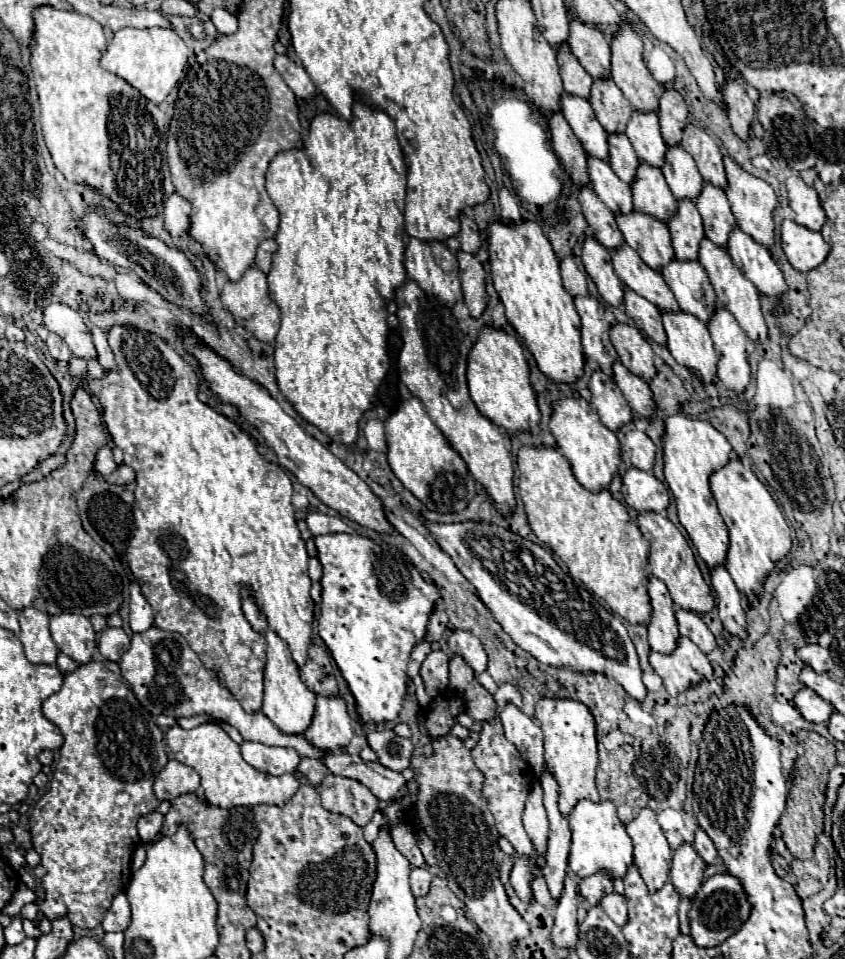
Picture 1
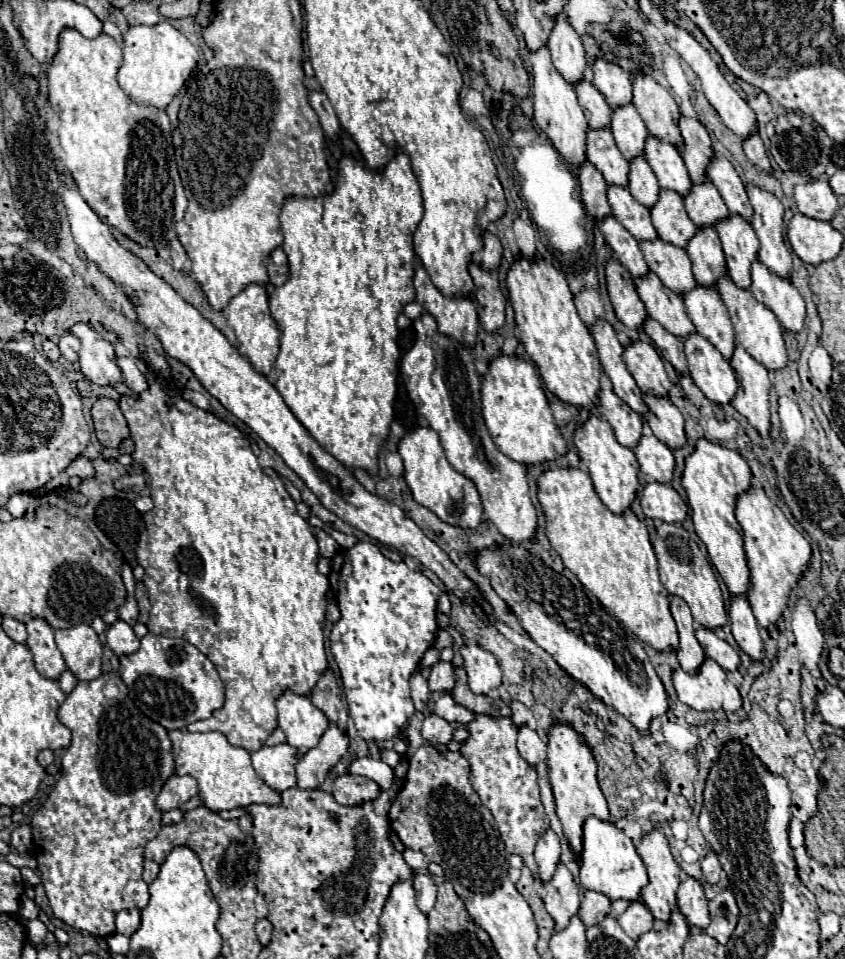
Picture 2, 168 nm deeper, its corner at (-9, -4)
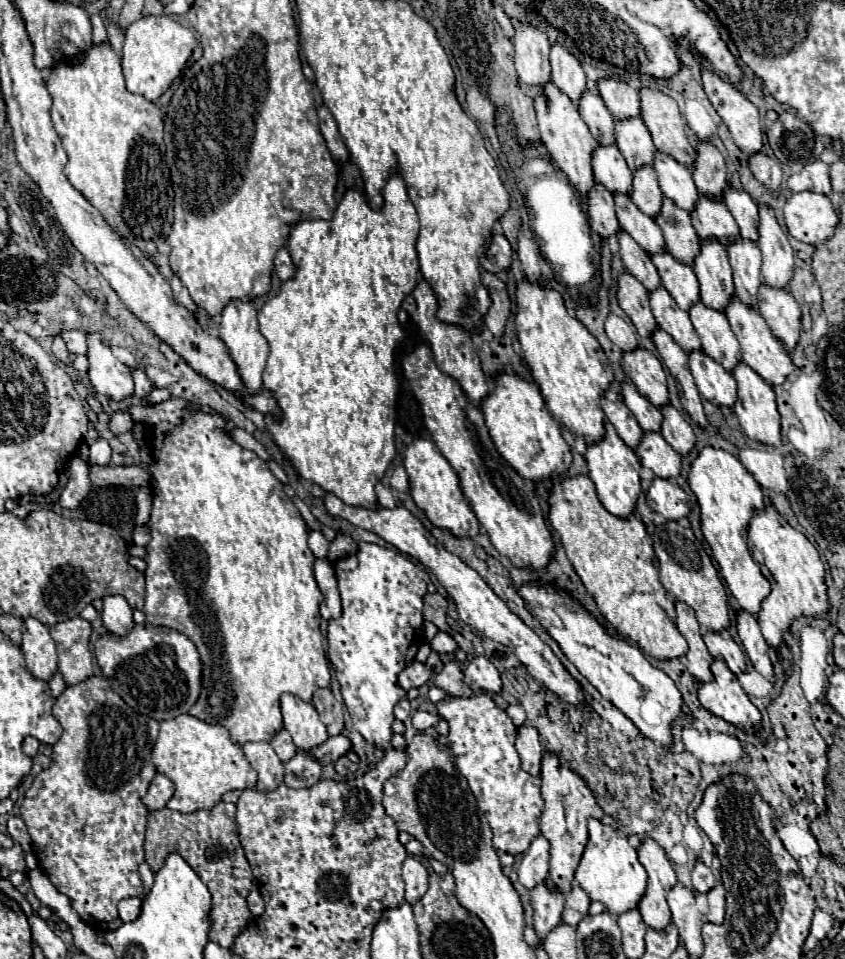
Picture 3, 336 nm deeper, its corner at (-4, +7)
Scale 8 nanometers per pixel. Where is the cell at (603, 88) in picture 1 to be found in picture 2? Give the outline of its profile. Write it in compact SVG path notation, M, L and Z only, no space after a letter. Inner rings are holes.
M624 104L624 106L614 108L610 128L626 160L632 160L644 154L644 138L648 136L648 130L638 110L634 108L634 104Z

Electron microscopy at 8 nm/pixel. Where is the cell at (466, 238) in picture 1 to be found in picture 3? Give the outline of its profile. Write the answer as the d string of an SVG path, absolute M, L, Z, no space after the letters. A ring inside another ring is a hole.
M493 235L493 241L481 261L481 267L489 273L507 271L511 267L511 245L505 239L505 235Z

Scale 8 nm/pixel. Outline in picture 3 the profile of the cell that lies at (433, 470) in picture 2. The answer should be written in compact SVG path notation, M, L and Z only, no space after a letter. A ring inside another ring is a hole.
M415 439L405 449L405 469L409 475L413 501L419 509L423 509L425 517L435 527L447 529L455 537L475 537L479 533L479 521L463 497L457 473L431 439Z

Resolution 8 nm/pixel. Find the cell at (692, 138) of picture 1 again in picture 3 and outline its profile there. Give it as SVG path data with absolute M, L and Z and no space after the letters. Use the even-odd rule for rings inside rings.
M727 187L723 201L739 225L741 237L749 239L749 241L757 241L759 239L759 231L757 231L759 207L757 207L757 203L747 193L735 191L731 187Z

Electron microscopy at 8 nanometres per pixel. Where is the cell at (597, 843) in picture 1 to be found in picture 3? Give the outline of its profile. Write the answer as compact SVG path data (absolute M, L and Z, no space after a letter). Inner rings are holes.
M589 819L589 841L575 871L575 881L589 895L591 901L603 903L607 913L621 915L635 909L645 895L647 871L643 871L643 865L637 859L637 851L629 845L627 837L621 837L611 825Z

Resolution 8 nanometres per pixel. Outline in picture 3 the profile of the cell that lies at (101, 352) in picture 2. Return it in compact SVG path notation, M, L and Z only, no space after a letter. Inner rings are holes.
M89 333L87 335L87 345L89 345L89 379L97 395L105 395L113 401L125 401L133 397L135 385L133 377L127 365L123 365L105 345L101 335Z

